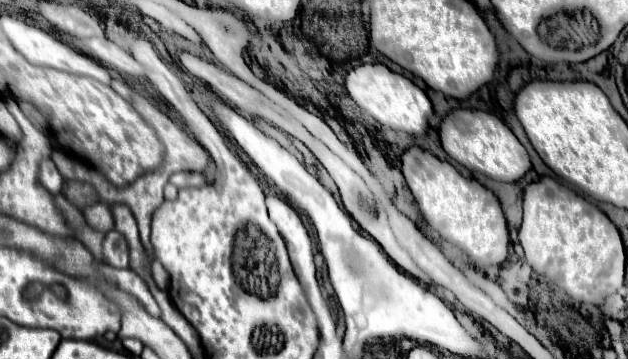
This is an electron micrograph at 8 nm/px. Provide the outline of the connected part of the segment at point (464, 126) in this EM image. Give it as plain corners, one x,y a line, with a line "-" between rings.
453,109
441,121
439,139
449,157
453,157
469,171
483,173
495,181
515,183
531,169
531,159
525,147
519,143
513,131
493,113
473,111
473,109

